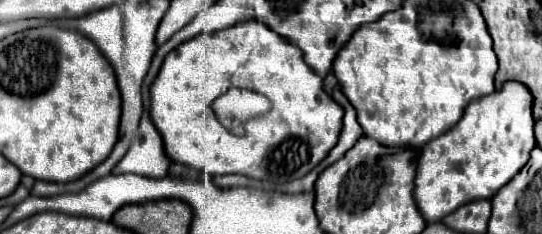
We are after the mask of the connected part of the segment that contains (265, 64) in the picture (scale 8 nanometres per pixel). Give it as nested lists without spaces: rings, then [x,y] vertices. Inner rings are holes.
[[[245,21],[223,31],[203,33],[181,43],[165,57],[161,71],[149,91],[151,121],[163,137],[165,155],[175,163],[201,169],[211,177],[245,175],[257,181],[271,181],[279,185],[301,179],[327,157],[341,131],[343,109],[323,91],[323,79],[305,65],[303,55],[299,49],[295,49],[295,45],[287,43],[283,37],[257,21]],[[231,87],[243,87],[261,93],[271,101],[271,109],[265,115],[251,119],[245,125],[245,135],[241,137],[223,127],[213,111],[215,99],[225,95]]]

